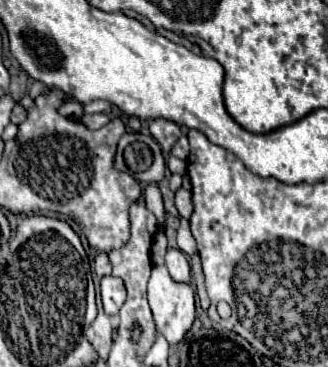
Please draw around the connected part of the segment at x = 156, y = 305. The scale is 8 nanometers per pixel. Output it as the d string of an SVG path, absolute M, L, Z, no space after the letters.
M153 266L147 290L159 334L163 334L171 346L179 344L193 326L193 288L189 284L173 282L165 266Z

